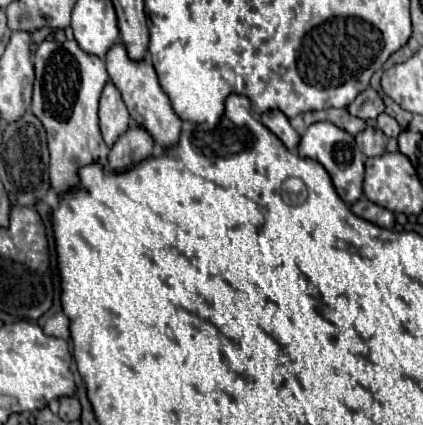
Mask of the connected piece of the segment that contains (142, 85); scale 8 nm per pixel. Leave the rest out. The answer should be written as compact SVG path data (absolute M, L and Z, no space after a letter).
M117 43L109 49L105 63L107 63L107 73L109 73L111 81L123 95L123 101L127 105L131 119L137 125L141 125L141 129L145 129L153 137L153 141L157 145L161 145L161 149L169 149L169 147L177 145L177 141L181 137L181 119L175 115L167 93L159 87L153 65L149 61L141 61L141 63L129 61L125 55L125 47L121 43Z

